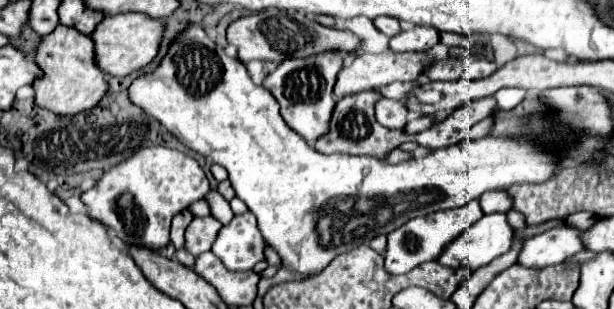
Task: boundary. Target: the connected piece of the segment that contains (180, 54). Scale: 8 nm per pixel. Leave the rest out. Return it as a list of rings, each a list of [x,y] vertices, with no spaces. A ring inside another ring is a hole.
[[[192,24],[170,46],[162,64],[146,76],[140,76],[130,86],[130,100],[146,114],[156,118],[168,128],[182,144],[206,154],[214,164],[228,170],[236,196],[254,212],[258,228],[266,242],[282,256],[284,266],[296,272],[320,272],[338,254],[350,252],[378,234],[388,234],[404,222],[432,214],[436,210],[450,210],[480,198],[488,190],[508,190],[514,184],[540,184],[556,172],[560,156],[552,150],[555,138],[541,136],[497,137],[486,136],[480,140],[466,140],[456,146],[446,146],[428,152],[422,158],[410,158],[398,164],[388,164],[374,156],[350,154],[320,154],[292,132],[280,116],[280,106],[264,86],[256,86],[246,66],[240,60],[228,58],[208,34]]]

